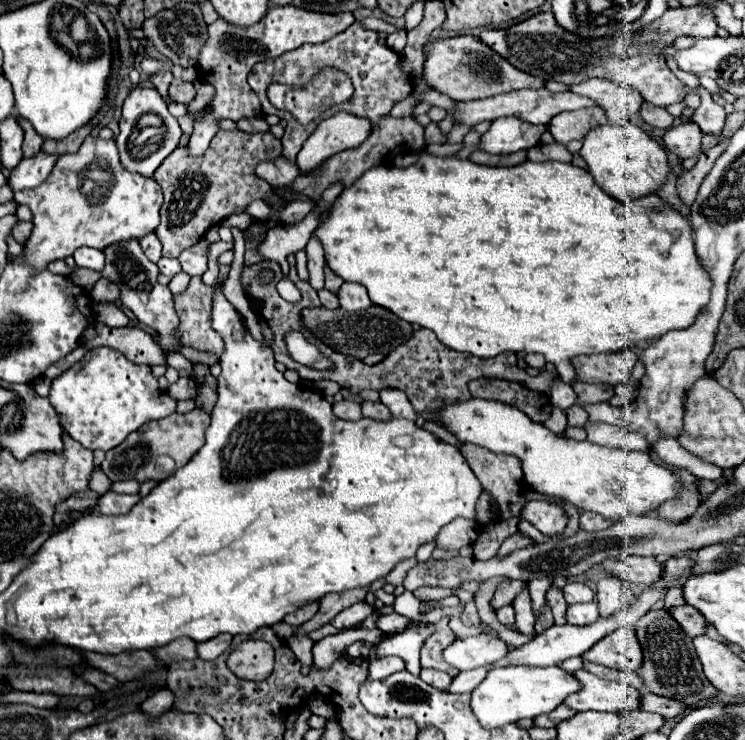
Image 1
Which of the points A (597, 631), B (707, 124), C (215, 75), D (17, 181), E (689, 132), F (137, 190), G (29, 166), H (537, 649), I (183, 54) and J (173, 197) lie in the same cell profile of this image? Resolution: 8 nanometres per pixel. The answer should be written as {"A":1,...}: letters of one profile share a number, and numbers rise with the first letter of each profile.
{"A":1,"B":2,"C":3,"D":4,"E":5,"F":6,"G":4,"H":1,"I":7,"J":8}

